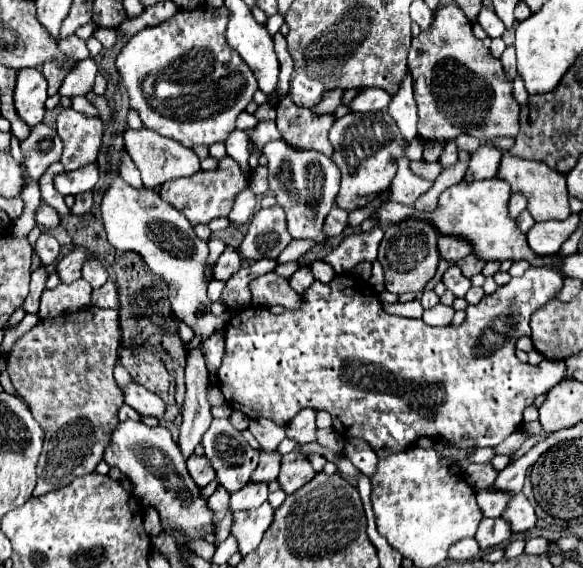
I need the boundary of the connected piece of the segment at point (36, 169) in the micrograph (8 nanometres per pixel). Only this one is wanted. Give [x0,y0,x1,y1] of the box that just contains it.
[23,124,61,180]

